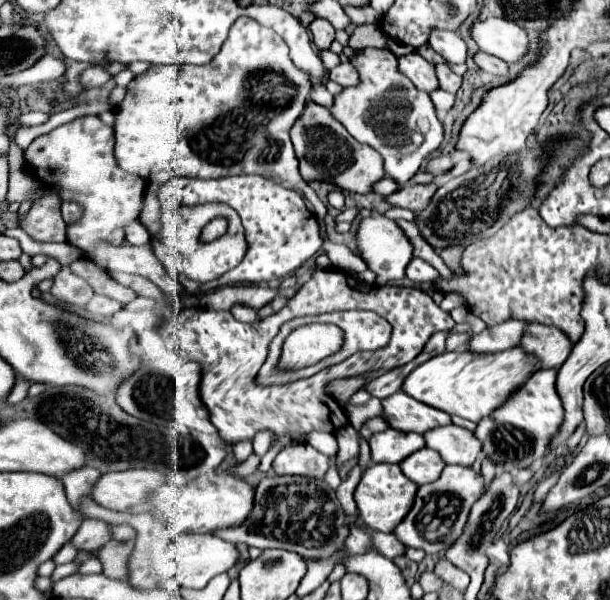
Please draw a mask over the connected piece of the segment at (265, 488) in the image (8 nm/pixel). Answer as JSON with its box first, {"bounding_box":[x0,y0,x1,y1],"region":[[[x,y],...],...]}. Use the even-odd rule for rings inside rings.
{"bounding_box":[214,477,358,559],"region":[[[264,477],[256,485],[254,507],[250,517],[234,529],[216,529],[214,535],[224,541],[244,543],[258,549],[286,549],[302,555],[304,559],[328,559],[344,549],[344,541],[350,535],[350,527],[358,523],[358,515],[346,517],[334,491],[324,481],[310,477]]]}

